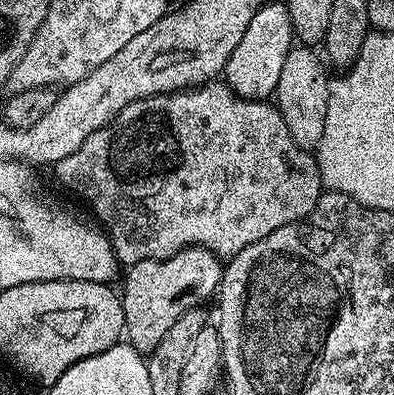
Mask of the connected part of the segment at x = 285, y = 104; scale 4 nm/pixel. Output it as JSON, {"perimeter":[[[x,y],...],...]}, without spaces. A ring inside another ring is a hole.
{"perimeter":[[[293,45],[286,56],[286,64],[282,66],[282,76],[278,76],[278,88],[274,95],[274,104],[286,120],[286,128],[290,128],[294,144],[309,152],[315,151],[316,145],[322,140],[322,128],[326,128],[326,108],[330,89],[329,67],[325,59],[319,53],[316,55],[316,52],[310,46]]]}

